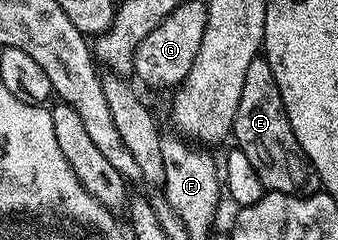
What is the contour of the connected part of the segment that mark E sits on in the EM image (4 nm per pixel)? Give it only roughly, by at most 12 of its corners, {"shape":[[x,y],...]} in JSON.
{"shape":[[273,68],[245,72],[233,142],[264,191],[320,193]]}

